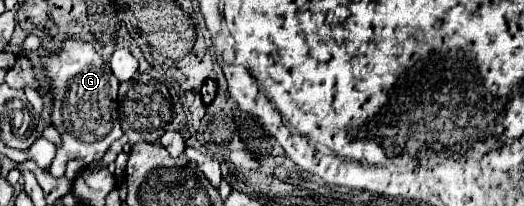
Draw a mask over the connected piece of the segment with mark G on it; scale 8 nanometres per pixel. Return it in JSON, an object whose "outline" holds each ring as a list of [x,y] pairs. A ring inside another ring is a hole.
{"outline":[[[67,36],[53,56],[41,58],[51,92],[51,122],[61,134],[61,146],[57,146],[57,154],[49,166],[49,172],[57,178],[65,174],[65,164],[69,160],[79,158],[85,164],[101,160],[107,148],[123,136],[117,114],[119,80],[115,80],[107,64],[109,62],[93,48],[93,44],[73,36]]]}

